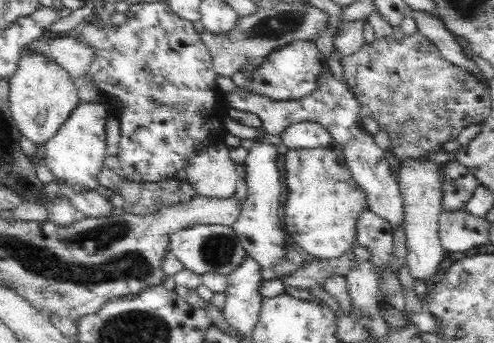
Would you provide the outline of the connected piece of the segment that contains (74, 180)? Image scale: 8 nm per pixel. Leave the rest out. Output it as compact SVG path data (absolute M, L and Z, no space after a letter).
M79 101L79 105L71 111L70 118L59 127L57 135L45 143L43 164L51 169L54 181L60 186L68 186L77 193L99 189L99 173L108 156L105 141L105 125L108 117L109 112L103 103Z

